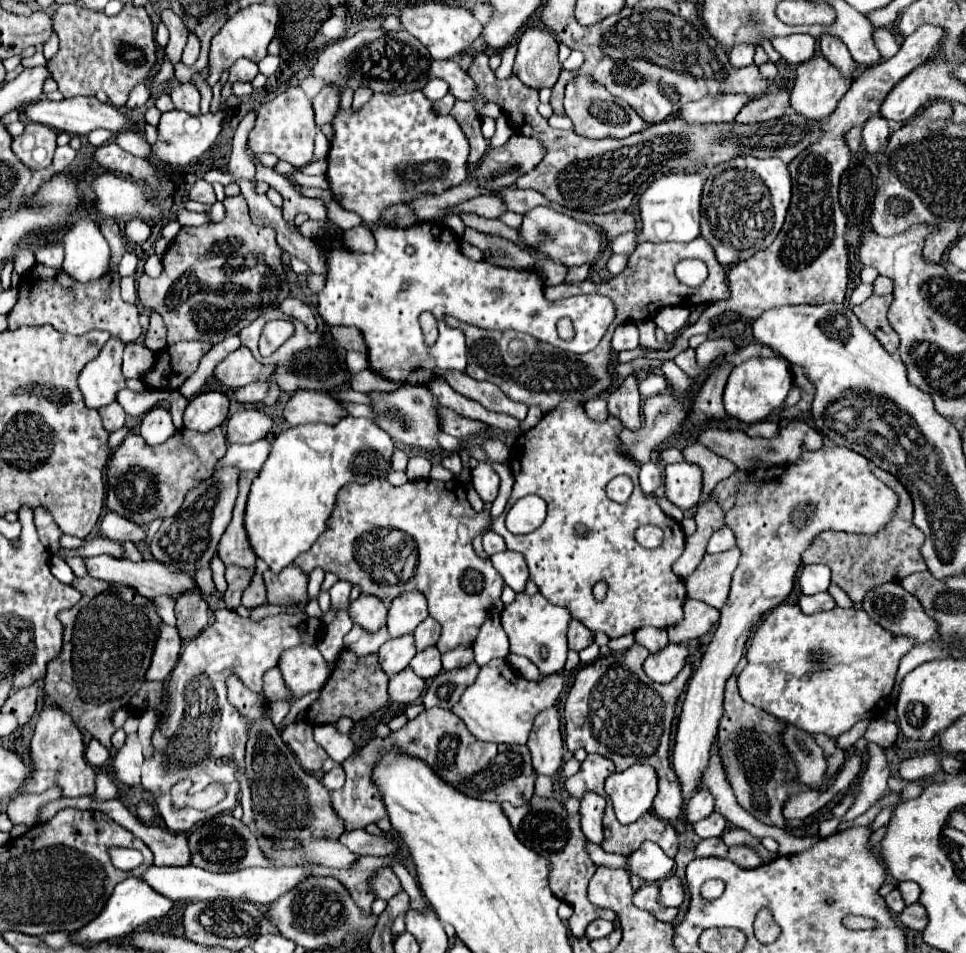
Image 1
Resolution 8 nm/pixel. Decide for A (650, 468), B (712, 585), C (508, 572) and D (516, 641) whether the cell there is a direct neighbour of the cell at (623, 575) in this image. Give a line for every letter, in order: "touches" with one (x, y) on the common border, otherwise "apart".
A: touches (639, 483)
B: touches (685, 588)
C: touches (523, 558)
D: touches (562, 607)

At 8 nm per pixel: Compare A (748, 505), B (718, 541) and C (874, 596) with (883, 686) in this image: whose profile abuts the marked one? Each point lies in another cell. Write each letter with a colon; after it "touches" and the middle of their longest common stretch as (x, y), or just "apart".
A: touches (758, 624)
B: apart
C: touches (887, 628)

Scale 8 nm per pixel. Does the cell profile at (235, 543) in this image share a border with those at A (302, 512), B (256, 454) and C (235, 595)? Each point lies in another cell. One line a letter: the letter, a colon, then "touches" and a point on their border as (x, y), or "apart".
A: touches (244, 516)
B: touches (248, 471)
C: touches (240, 566)

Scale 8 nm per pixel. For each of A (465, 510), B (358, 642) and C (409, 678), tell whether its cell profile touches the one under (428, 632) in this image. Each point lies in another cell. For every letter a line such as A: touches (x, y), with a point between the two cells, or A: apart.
A: touches (440, 627)
B: apart
C: apart

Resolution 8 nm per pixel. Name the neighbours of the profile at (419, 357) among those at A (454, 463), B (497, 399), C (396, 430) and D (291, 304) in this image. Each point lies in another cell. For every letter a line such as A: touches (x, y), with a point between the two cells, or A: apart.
A: apart
B: touches (450, 371)
C: touches (411, 384)
D: touches (315, 313)

